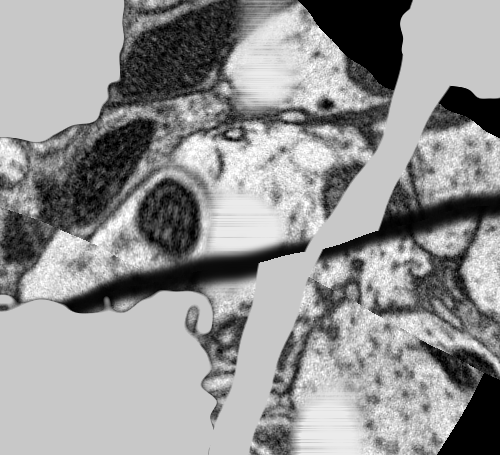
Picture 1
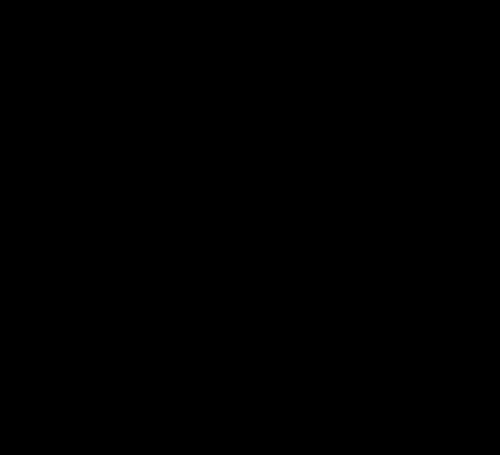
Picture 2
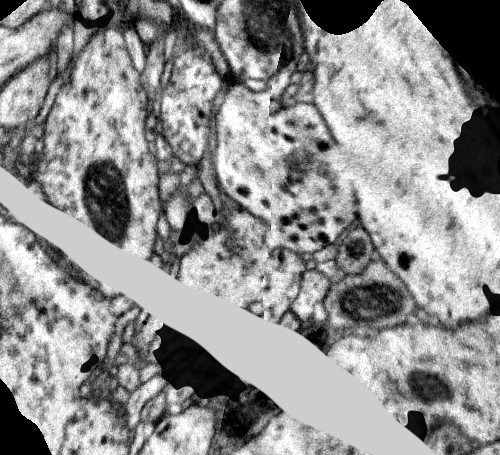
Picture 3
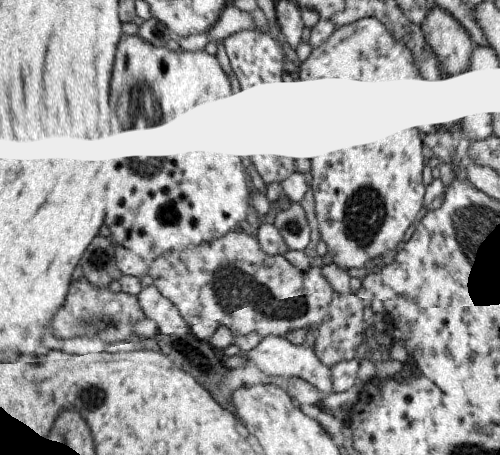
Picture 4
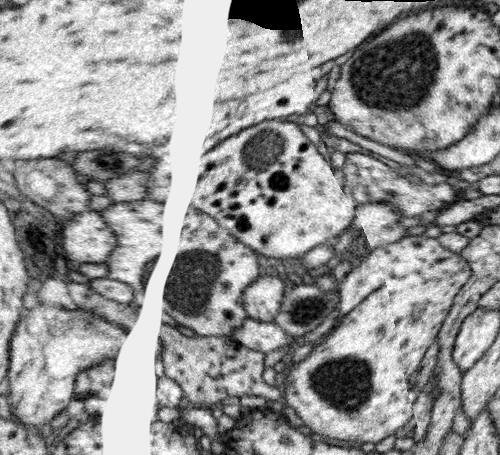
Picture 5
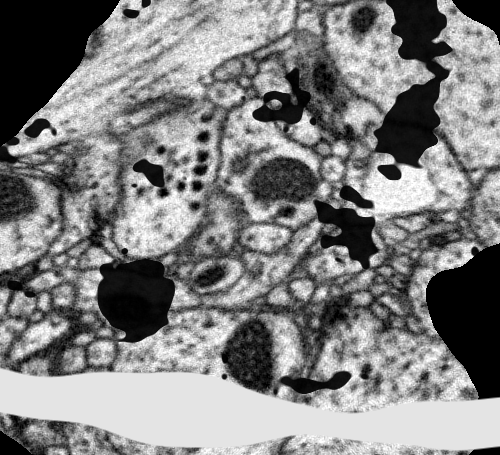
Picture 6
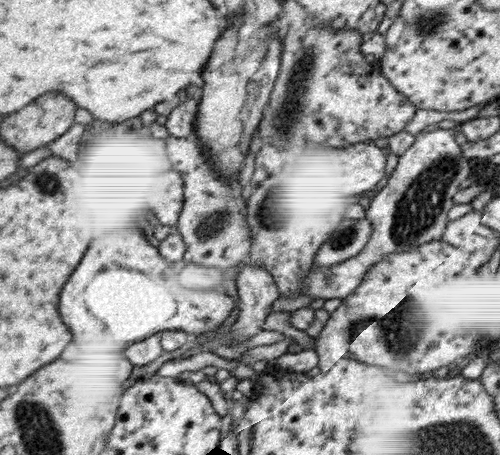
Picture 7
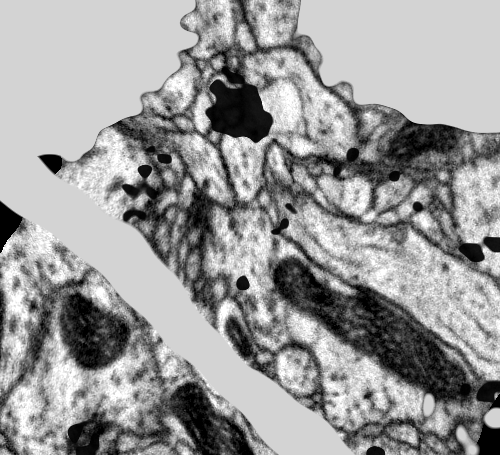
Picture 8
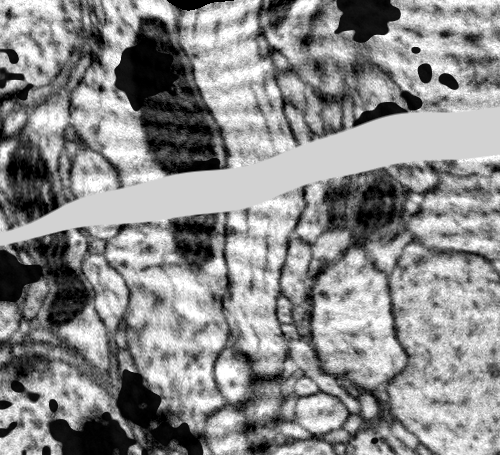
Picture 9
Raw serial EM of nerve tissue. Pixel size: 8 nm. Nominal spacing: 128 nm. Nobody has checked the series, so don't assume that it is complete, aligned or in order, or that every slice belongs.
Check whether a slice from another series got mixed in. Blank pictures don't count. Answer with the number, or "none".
1

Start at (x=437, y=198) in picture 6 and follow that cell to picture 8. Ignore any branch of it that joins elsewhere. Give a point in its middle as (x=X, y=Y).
(x=284, y=104)

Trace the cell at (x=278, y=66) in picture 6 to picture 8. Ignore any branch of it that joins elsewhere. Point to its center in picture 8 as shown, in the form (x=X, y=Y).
(x=390, y=192)

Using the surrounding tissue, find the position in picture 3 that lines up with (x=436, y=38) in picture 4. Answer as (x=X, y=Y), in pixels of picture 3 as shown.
(x=44, y=66)

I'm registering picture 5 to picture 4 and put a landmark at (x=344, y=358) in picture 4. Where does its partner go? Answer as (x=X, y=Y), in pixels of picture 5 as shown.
(x=186, y=392)

